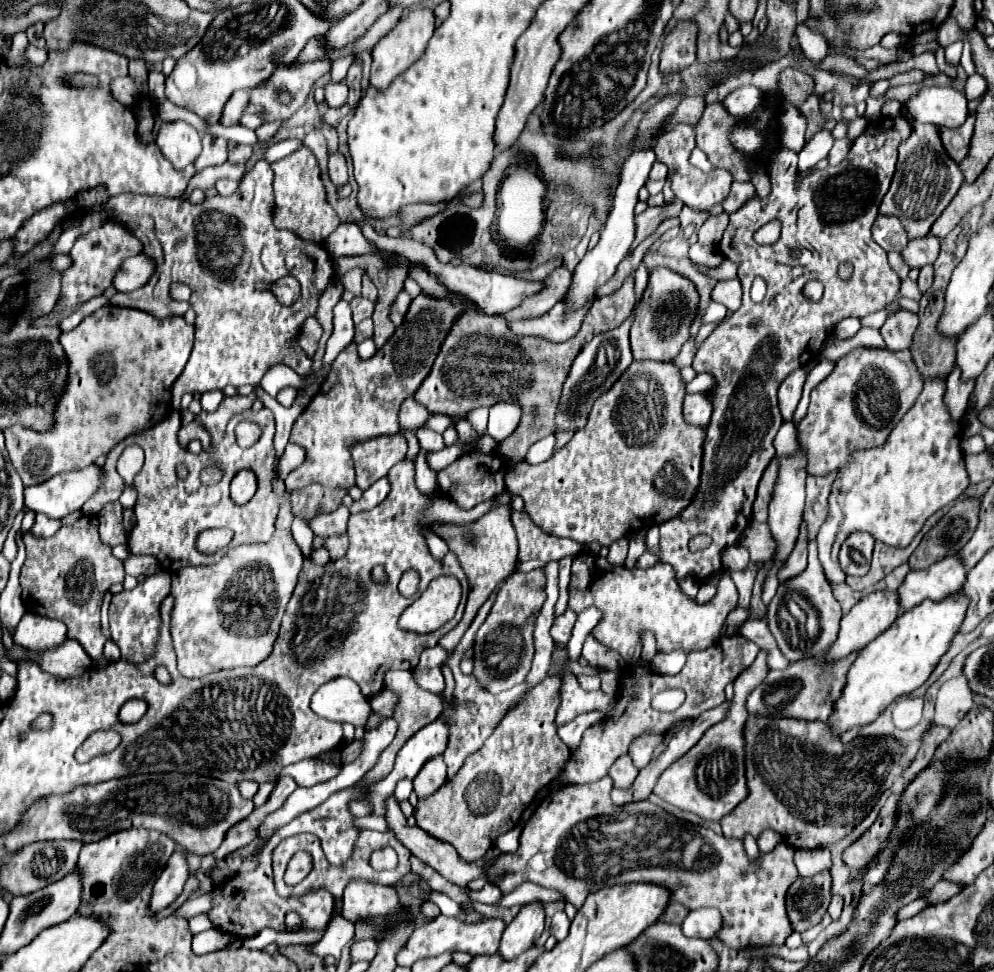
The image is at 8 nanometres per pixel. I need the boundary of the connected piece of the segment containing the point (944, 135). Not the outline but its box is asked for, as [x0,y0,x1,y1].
[938,115,974,163]

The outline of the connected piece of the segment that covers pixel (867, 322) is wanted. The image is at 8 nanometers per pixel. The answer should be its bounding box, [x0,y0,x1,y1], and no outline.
[860,310,888,329]

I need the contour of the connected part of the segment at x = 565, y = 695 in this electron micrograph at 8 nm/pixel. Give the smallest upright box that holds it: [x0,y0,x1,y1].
[556,671,616,727]

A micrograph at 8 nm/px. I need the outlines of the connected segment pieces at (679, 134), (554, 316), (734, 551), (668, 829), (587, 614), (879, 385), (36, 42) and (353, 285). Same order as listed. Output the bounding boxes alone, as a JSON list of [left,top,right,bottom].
[[652,125,728,211],[508,301,590,343],[724,545,750,571],[386,777,798,949],[568,609,600,663],[798,347,922,475],[26,23,44,49],[340,269,364,297]]

